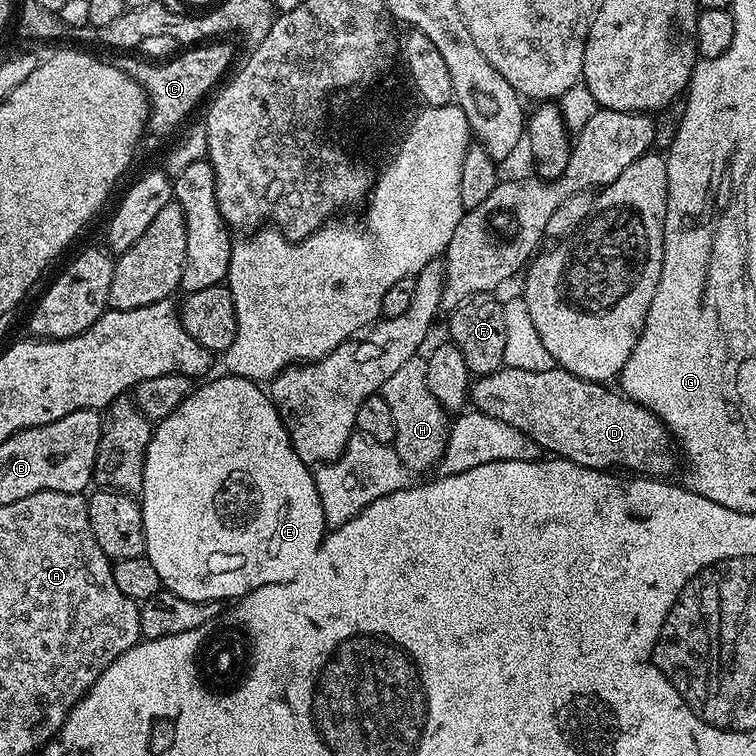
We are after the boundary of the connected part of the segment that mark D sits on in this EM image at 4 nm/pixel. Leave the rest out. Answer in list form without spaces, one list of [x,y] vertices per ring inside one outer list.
[[[505,366],[494,374],[478,376],[471,381],[470,404],[475,411],[489,416],[495,423],[509,424],[522,430],[522,434],[530,437],[541,450],[561,460],[569,460],[587,468],[627,470],[629,473],[643,474],[648,478],[671,477],[671,472],[676,468],[677,449],[674,447],[674,437],[669,428],[641,404],[629,400],[619,391],[611,392],[608,388],[611,387],[594,380],[578,378],[559,366],[544,370]]]

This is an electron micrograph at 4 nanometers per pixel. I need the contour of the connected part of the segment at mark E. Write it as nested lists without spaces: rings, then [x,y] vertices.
[[[223,374],[209,384],[193,387],[192,392],[166,419],[159,421],[152,429],[150,446],[146,450],[146,466],[144,481],[138,499],[144,533],[146,534],[145,553],[150,562],[154,562],[154,570],[158,570],[161,585],[167,591],[178,594],[178,598],[190,598],[190,602],[235,602],[248,592],[258,590],[258,586],[270,586],[278,582],[290,582],[304,569],[310,558],[318,550],[326,535],[326,525],[322,514],[322,498],[318,498],[318,486],[313,469],[298,458],[294,446],[288,437],[286,426],[274,406],[271,395],[264,392],[259,383],[241,376]]]

